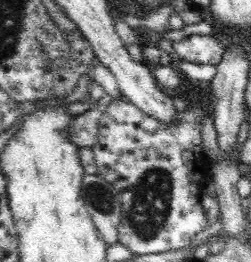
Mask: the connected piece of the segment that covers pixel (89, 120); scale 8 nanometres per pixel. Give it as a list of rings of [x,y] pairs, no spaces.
[[[92,107],[81,115],[76,115],[70,121],[68,138],[71,143],[76,143],[79,148],[89,148],[97,143],[99,120],[101,119],[101,107]]]

